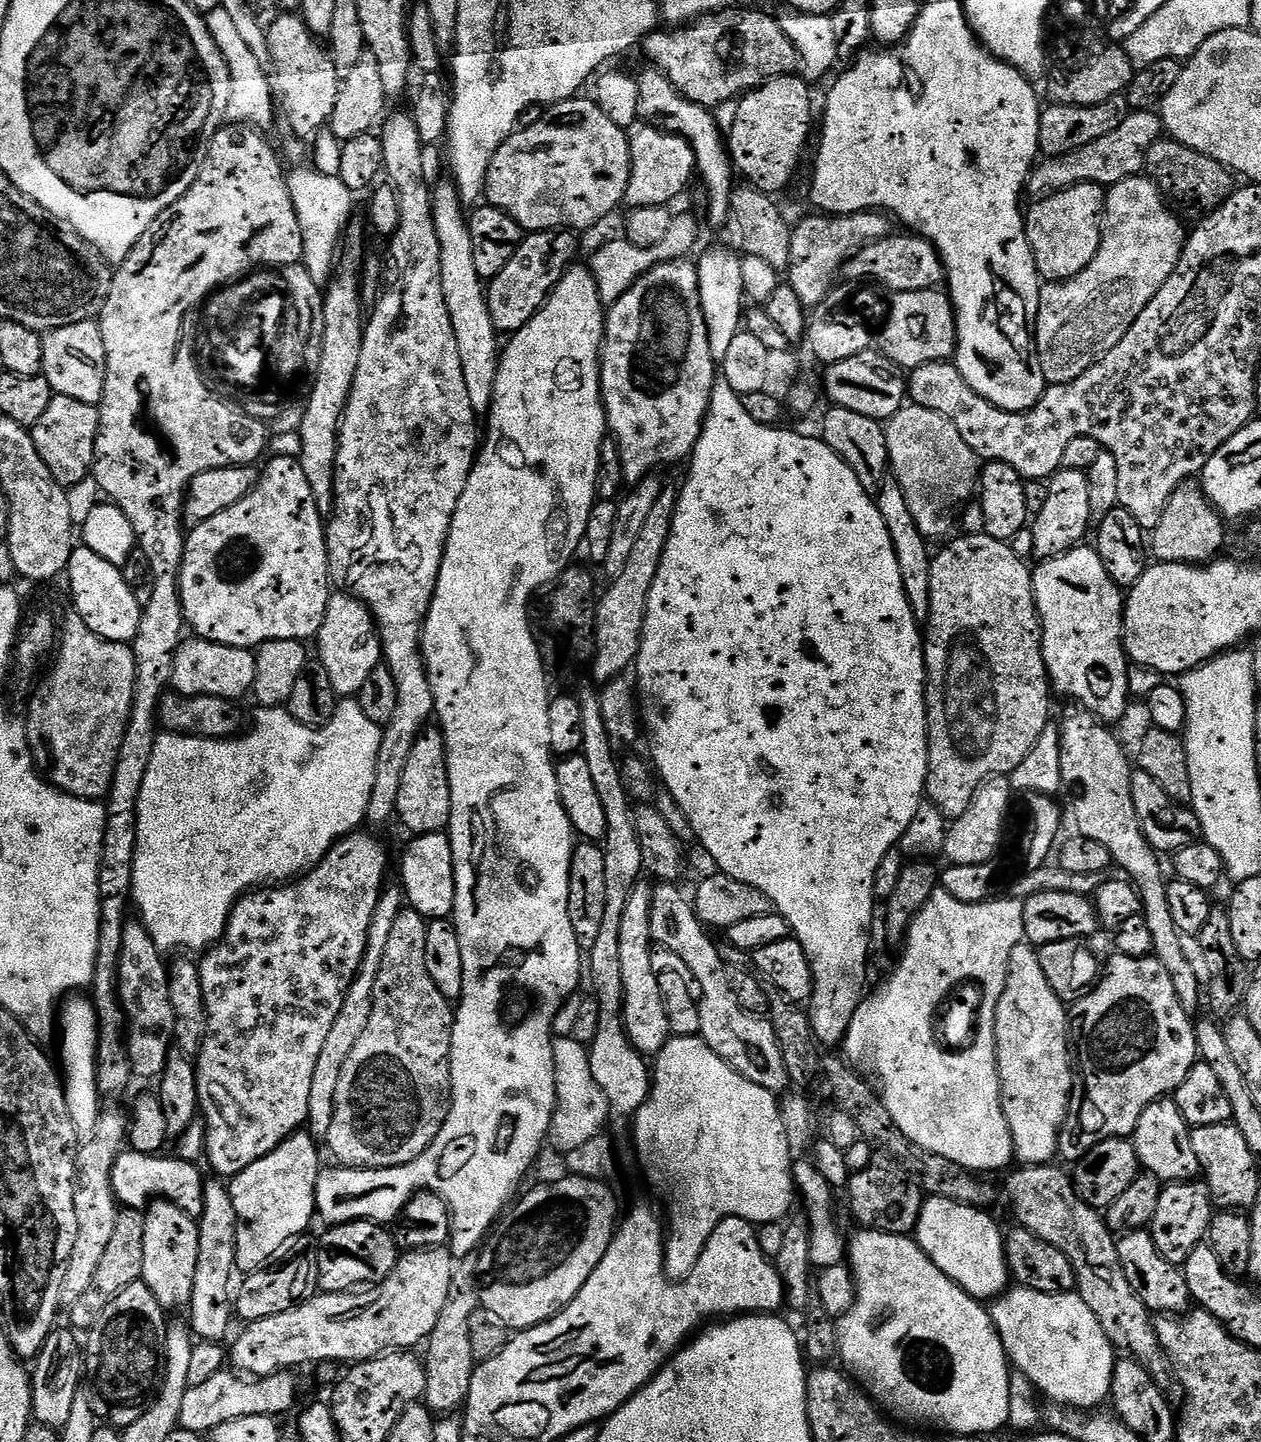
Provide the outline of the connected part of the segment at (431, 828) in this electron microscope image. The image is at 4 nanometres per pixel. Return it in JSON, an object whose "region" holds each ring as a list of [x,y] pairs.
{"region":[[[429,726],[420,733],[414,742],[414,750],[410,750],[410,758],[406,762],[406,770],[402,773],[402,790],[398,790],[398,806],[396,816],[416,836],[443,833],[450,822],[450,778],[448,777],[448,755],[444,744],[444,733],[439,727]]]}

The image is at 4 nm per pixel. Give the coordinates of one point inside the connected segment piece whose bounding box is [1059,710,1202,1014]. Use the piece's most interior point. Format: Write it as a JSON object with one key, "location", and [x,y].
{"location":[1092,759]}

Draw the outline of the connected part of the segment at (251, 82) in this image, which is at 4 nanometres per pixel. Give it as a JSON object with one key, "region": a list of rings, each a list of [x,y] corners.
{"region":[[[215,8],[207,16],[206,23],[226,66],[230,70],[230,102],[226,106],[225,121],[228,124],[268,130],[272,124],[272,112],[274,116],[274,85],[265,65],[260,64],[254,58],[254,54],[250,54],[250,46],[246,46],[246,42],[234,27],[234,22],[230,22],[230,14],[226,14],[224,8]]]}

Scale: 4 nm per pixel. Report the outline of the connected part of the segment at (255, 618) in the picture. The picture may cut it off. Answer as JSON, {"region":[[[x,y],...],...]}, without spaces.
{"region":[[[276,456],[264,472],[259,473],[255,488],[242,498],[242,502],[234,502],[230,510],[222,510],[222,514],[214,514],[210,522],[202,522],[202,526],[191,529],[184,542],[184,561],[180,567],[180,597],[184,611],[184,623],[192,628],[201,640],[218,642],[235,648],[257,649],[266,642],[275,640],[311,641],[318,634],[322,626],[322,618],[326,618],[326,606],[330,595],[330,573],[328,571],[328,538],[326,535],[326,520],[314,502],[314,494],[310,490],[310,482],[306,482],[306,473],[303,472],[299,459],[292,456]]]}

